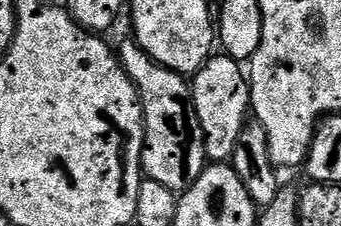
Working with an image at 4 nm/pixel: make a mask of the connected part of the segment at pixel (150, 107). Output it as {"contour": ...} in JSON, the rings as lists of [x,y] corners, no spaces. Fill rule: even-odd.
{"contour":[[[135,41],[121,44],[117,47],[117,54],[143,102],[144,176],[153,181],[161,181],[161,185],[170,191],[187,191],[195,184],[197,177],[201,177],[204,167],[209,163],[201,121],[197,121],[193,105],[190,82],[177,72],[163,67]]]}

